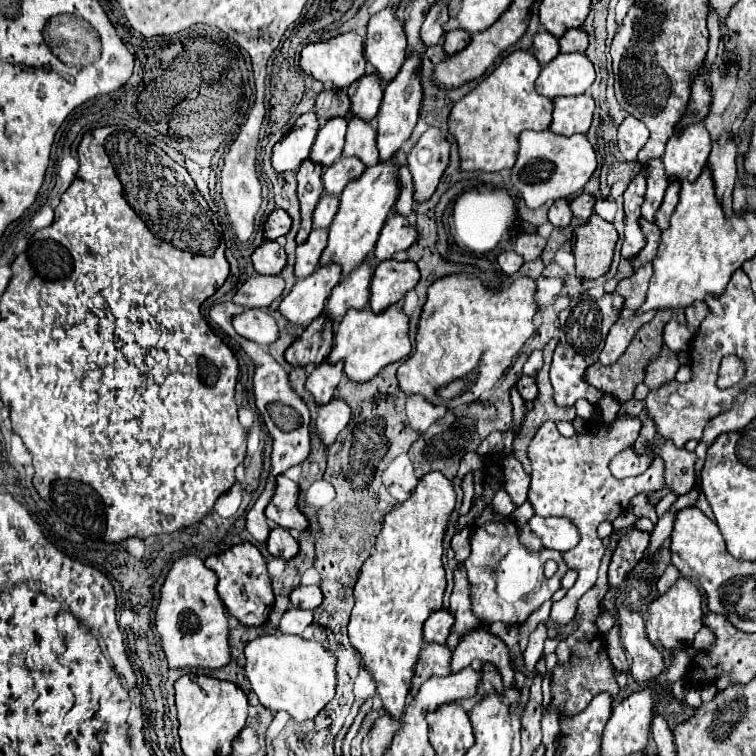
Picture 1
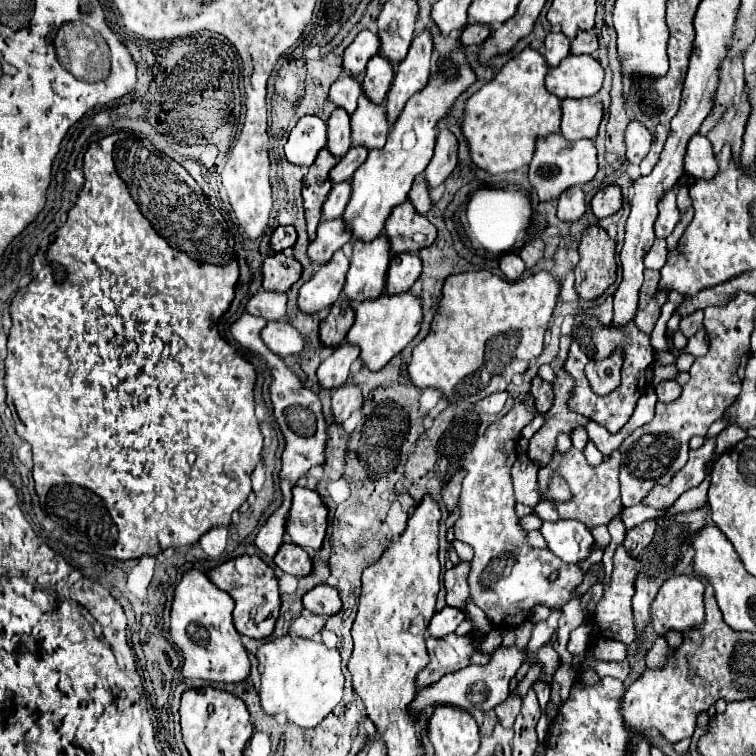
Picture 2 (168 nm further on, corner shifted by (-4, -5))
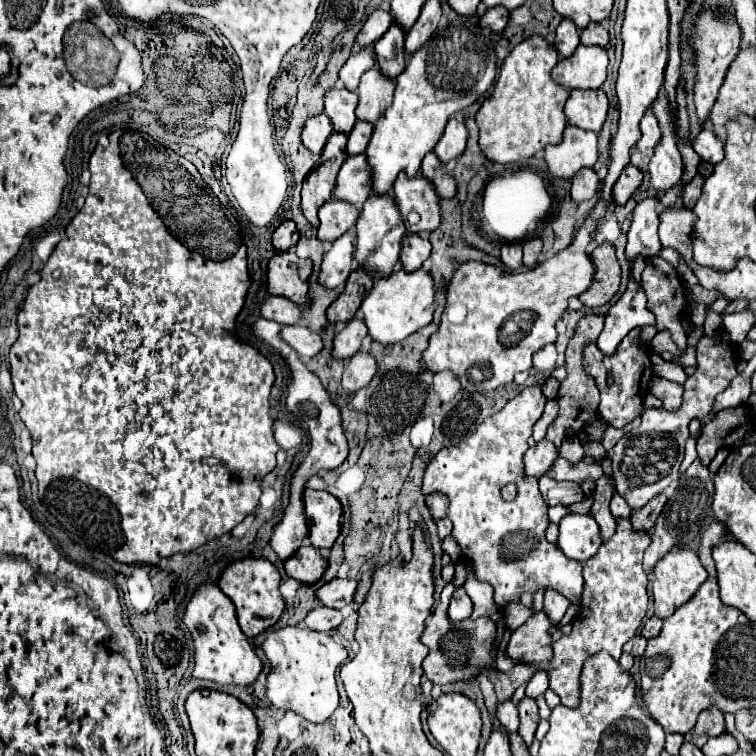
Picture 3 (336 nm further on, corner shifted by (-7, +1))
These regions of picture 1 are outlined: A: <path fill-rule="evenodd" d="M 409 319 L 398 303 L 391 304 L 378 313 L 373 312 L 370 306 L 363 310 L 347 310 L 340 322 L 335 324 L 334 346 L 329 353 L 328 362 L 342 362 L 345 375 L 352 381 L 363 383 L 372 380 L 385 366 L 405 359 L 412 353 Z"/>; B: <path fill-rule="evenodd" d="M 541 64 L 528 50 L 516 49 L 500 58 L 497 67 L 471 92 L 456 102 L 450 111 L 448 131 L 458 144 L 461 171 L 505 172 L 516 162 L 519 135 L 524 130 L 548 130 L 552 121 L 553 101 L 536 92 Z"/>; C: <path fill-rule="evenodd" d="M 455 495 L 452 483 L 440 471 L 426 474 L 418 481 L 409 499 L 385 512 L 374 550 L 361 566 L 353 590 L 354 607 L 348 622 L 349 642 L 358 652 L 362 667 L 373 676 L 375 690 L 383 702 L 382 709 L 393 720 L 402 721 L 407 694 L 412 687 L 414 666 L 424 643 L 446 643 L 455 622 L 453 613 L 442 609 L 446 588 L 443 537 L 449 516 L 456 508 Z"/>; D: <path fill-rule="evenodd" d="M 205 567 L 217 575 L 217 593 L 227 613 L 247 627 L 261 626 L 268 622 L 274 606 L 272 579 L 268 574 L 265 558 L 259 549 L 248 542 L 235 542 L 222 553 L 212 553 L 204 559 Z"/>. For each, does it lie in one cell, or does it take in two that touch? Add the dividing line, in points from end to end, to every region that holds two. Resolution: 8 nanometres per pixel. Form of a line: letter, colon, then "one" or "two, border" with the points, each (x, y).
A: one
B: one
C: two, border (441, 609), (434, 611), (423, 622), (424, 642)
D: one

